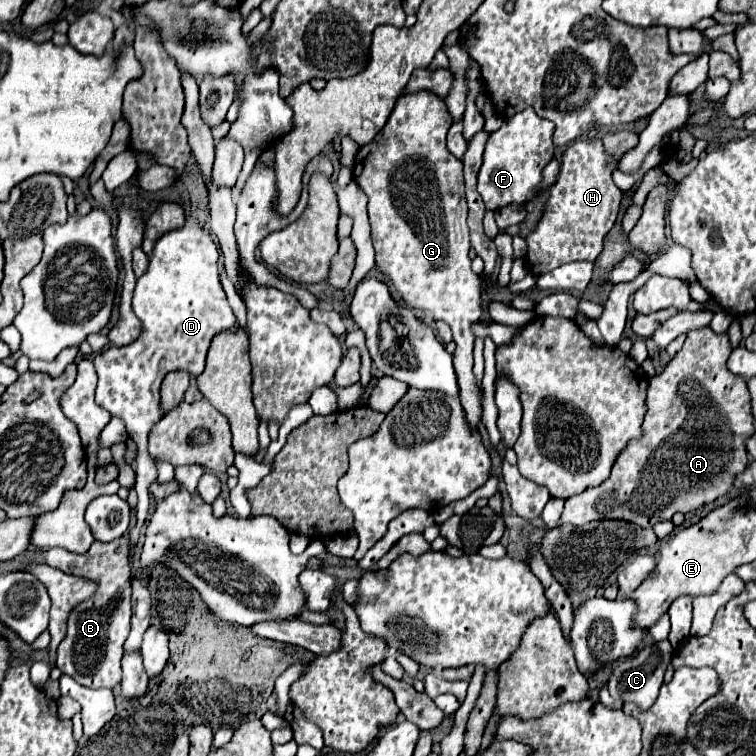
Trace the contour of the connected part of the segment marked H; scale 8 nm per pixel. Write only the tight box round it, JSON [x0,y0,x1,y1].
[525,139,621,277]

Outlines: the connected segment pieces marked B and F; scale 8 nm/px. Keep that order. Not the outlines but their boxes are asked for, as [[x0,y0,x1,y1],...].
[[45,537,131,689],[477,107,555,211]]

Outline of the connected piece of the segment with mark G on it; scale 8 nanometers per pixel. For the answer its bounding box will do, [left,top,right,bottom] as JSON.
[353,91,481,431]

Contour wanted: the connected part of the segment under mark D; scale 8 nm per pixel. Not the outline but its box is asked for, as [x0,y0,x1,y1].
[95,221,237,545]

